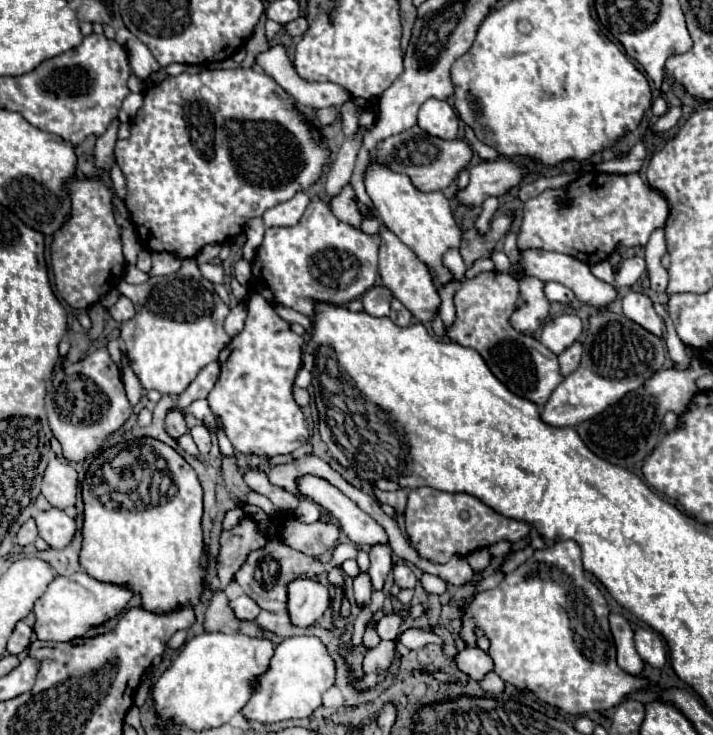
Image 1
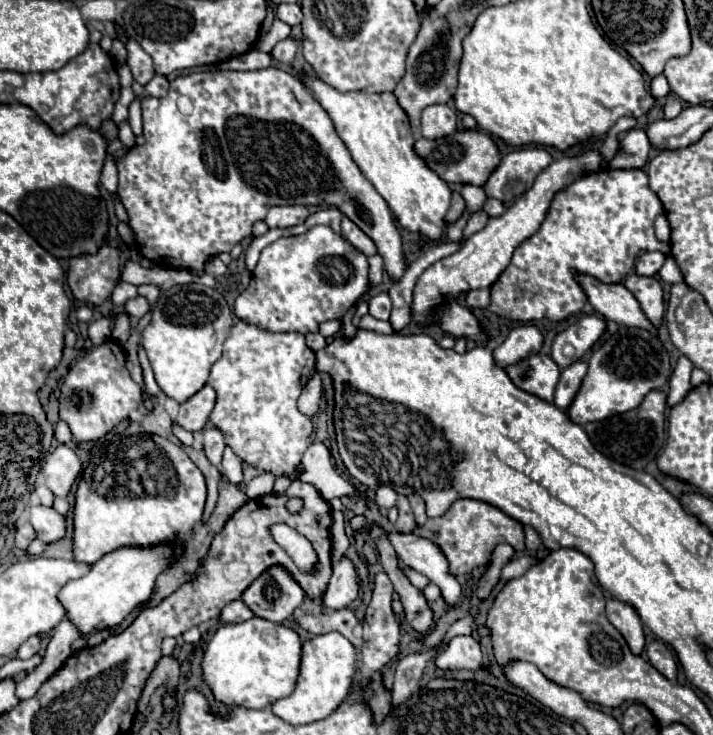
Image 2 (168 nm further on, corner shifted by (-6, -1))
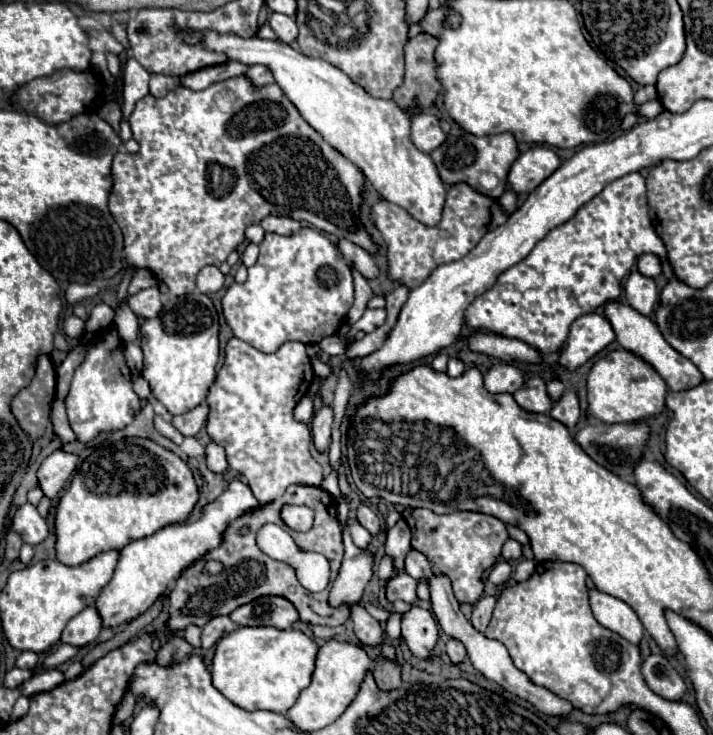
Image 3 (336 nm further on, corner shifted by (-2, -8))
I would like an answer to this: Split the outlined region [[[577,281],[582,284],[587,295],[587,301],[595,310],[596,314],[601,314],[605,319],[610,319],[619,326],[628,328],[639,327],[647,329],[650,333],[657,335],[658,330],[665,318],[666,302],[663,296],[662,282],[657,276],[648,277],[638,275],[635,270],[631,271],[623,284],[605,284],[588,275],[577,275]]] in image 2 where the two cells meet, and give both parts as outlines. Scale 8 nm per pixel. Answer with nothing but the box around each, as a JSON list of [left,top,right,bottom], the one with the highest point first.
[[623,271,666,328],[577,275,659,335]]

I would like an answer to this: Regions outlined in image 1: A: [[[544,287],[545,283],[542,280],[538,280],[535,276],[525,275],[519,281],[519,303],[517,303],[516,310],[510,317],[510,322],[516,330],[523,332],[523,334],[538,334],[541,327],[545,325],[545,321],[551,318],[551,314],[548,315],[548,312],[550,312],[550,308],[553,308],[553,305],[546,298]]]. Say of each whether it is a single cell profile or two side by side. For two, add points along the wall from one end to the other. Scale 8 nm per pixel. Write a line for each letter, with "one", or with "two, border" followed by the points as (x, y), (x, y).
A: one

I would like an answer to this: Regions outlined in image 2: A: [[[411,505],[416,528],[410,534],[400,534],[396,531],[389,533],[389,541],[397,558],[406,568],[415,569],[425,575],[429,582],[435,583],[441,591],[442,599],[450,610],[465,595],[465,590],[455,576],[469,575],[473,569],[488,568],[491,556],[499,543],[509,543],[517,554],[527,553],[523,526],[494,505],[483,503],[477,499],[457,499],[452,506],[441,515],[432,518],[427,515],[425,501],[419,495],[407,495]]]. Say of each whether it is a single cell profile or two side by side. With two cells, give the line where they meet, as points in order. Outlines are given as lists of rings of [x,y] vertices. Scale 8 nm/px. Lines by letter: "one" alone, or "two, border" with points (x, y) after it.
A: two, border (413, 531), (419, 536), (430, 538), (441, 548), (447, 559), (448, 567), (454, 576)

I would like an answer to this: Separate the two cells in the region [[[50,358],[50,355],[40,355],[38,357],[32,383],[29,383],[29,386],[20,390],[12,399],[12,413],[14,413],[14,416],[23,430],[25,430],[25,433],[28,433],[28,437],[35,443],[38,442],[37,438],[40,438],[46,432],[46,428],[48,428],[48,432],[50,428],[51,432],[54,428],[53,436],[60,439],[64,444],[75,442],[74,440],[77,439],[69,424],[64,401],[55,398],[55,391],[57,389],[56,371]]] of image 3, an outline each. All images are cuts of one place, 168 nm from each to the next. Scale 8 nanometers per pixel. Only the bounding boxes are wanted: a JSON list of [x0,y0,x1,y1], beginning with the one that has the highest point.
[[12,355,56,442],[51,398,77,444]]

